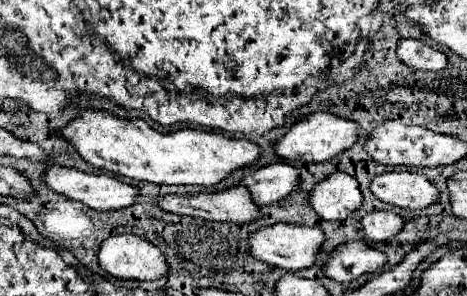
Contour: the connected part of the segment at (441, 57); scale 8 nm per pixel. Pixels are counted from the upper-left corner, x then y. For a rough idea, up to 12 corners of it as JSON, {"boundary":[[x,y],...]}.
{"boundary":[[402,39],[398,57],[408,67],[442,71],[446,53],[426,41]]}

